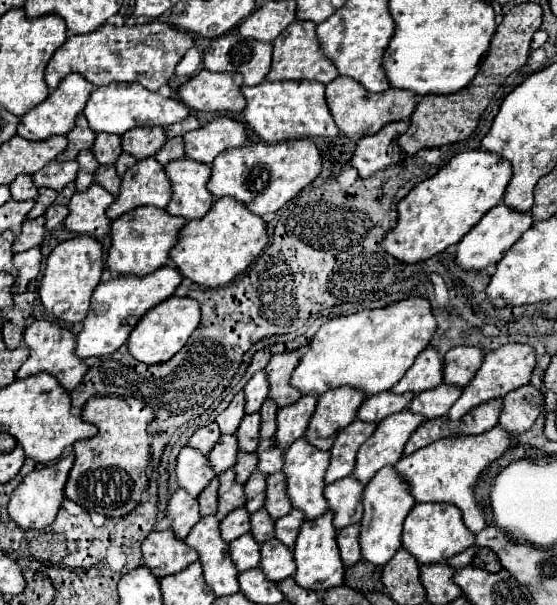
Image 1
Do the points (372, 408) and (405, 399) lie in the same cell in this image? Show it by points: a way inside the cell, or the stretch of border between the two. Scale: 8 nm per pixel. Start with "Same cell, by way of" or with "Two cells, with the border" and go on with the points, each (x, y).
Same cell, by way of (373, 404)

